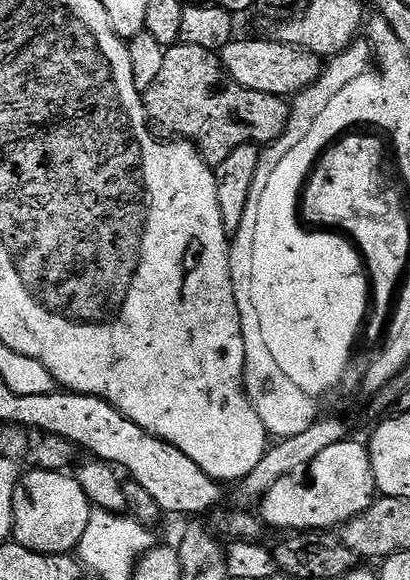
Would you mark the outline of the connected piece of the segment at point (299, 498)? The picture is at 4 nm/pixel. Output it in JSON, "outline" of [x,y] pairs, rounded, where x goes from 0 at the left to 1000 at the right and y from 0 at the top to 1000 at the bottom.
{"outline":[[[866,757],[795,771],[754,802],[751,819],[756,819],[754,829],[732,828],[724,817],[690,821],[659,840],[644,859],[637,859],[632,872],[637,878],[629,878],[646,907],[720,917],[795,916],[802,914],[795,912],[800,909],[822,910],[854,893],[868,891],[898,878],[917,860],[917,834],[910,826],[910,809],[902,805],[898,772],[885,762],[873,764]]]}

